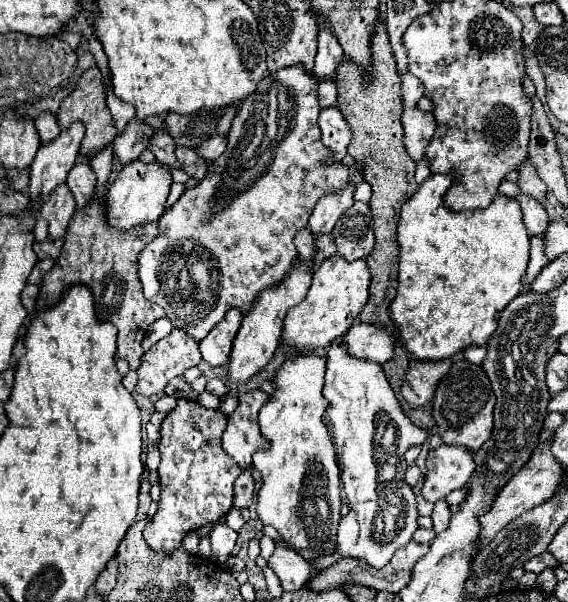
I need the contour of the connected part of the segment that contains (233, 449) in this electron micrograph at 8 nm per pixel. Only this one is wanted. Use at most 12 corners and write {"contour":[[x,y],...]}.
{"contour":[[255,388],[239,396],[227,416],[223,450],[255,481],[253,454],[269,448],[257,424],[269,394]]}

